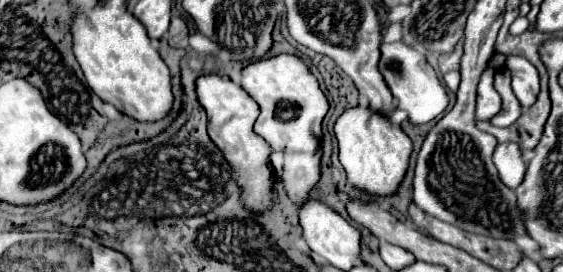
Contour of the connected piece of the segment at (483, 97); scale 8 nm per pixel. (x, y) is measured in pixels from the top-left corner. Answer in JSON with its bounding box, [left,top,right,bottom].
[476,68,502,120]

